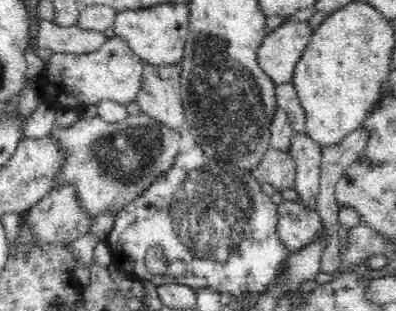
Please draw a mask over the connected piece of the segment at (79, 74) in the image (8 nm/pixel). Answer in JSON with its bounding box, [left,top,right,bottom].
[41,36,144,108]

